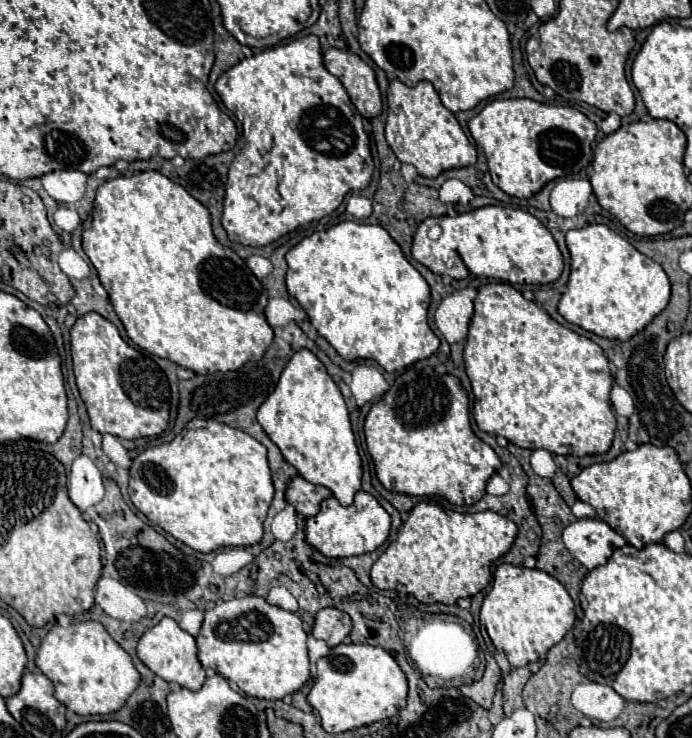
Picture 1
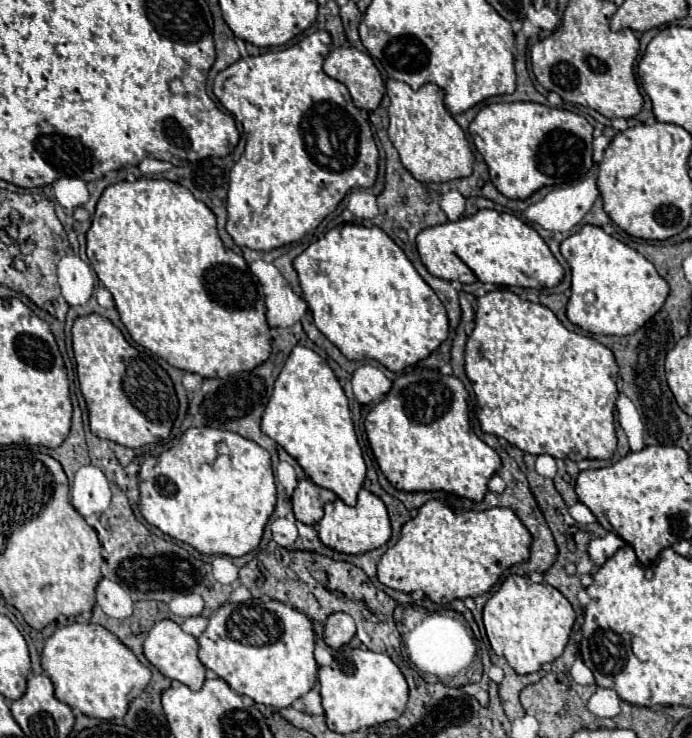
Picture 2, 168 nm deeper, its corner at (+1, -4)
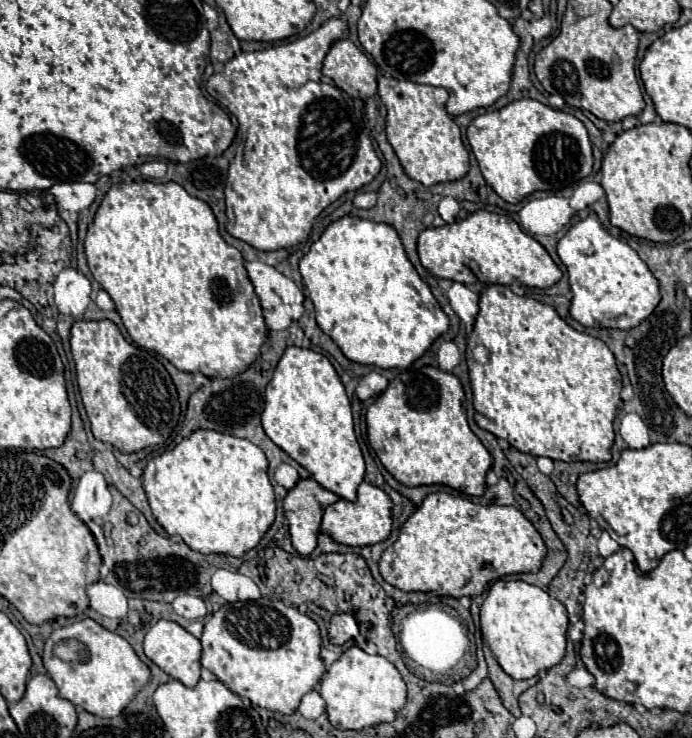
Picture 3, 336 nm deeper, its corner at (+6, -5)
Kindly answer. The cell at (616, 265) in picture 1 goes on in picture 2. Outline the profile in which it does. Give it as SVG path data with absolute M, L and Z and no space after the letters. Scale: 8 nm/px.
M585 224L579 232L565 238L561 242L561 254L573 274L567 318L587 332L615 336L633 334L661 310L669 294L669 284L643 254L605 234L599 226Z

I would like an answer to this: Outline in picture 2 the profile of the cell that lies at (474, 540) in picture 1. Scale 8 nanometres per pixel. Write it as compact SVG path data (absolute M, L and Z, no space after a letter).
M429 500L419 508L419 514L411 518L403 530L401 538L395 546L387 548L387 552L381 556L377 564L377 578L381 584L401 590L401 592L415 592L423 590L433 602L437 604L449 604L457 598L475 598L479 594L489 592L499 576L523 560L529 558L531 548L531 536L525 524L521 524L519 516L511 508L489 508L489 510L461 510L457 514L453 508L449 508L445 502Z

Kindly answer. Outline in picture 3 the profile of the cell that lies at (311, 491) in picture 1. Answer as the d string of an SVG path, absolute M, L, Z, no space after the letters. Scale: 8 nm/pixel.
M300 479L284 499L284 515L288 521L292 545L300 555L310 555L320 533L322 513L338 495L318 485L314 479Z

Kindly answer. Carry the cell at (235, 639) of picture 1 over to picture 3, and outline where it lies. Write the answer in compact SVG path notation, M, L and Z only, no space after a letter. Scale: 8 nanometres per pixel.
M272 597L222 605L206 619L200 643L202 643L202 659L200 659L202 667L212 671L232 693L250 699L252 705L260 705L284 715L290 715L298 707L302 695L312 691L326 671L320 659L318 625L308 615L302 615L296 607L288 607L280 599Z

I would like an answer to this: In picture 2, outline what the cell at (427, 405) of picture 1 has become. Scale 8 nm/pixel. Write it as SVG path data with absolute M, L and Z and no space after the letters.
M415 366L393 382L389 394L377 406L373 406L365 418L365 430L371 450L381 472L391 484L405 492L445 490L475 502L481 502L485 498L487 482L501 468L501 458L471 430L467 396L469 394L457 376L443 376L439 370L433 368Z

